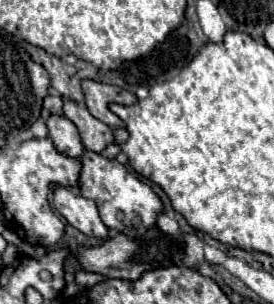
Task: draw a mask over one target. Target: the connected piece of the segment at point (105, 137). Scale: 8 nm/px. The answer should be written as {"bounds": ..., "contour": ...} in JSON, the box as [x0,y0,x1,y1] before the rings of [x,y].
{"bounds":[64,99,114,153],"contour":[[[64,99],[64,115],[78,127],[82,145],[88,151],[100,153],[106,145],[114,143],[114,131],[106,123],[98,121],[88,113],[86,107],[76,105],[72,99]]]}

